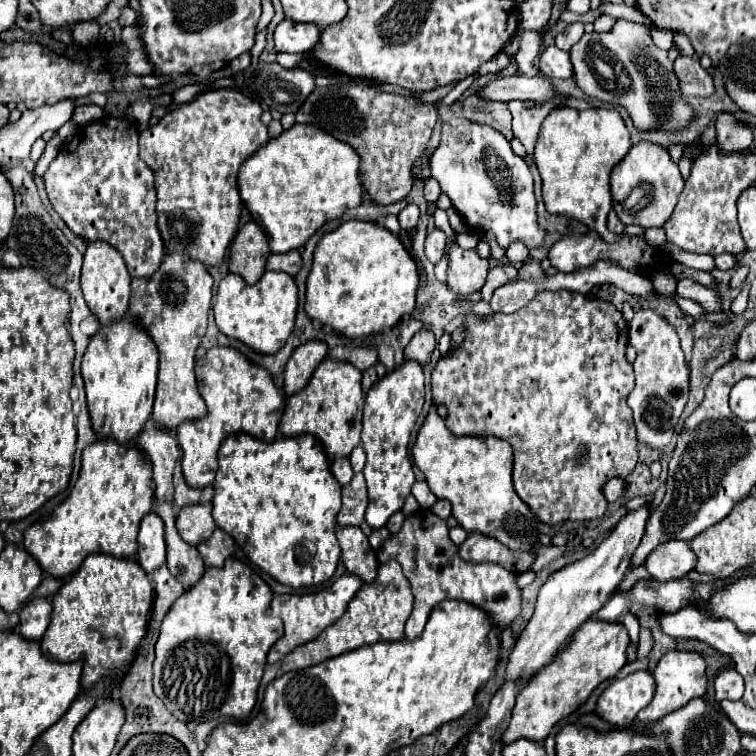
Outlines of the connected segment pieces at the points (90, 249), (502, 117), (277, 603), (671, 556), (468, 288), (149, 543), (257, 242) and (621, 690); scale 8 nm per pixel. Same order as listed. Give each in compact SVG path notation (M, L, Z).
M103 241L87 243L83 271L81 271L81 289L83 289L85 301L91 309L91 313L97 315L101 325L109 325L111 321L115 321L127 313L131 275L127 271L127 265L125 265L121 253L117 253L115 247L111 247L109 243L103 243Z
M499 72L489 73L480 77L465 91L463 94L466 95L466 99L463 101L463 105L465 105L463 116L469 121L489 125L489 127L497 129L499 133L503 133L511 141L513 139L511 111L509 111L507 103L485 103L475 95L477 89L483 87L485 83L498 79L498 74Z
M345 573L331 587L327 587L323 591L317 591L317 593L307 593L307 595L275 595L273 601L271 601L271 607L273 607L273 613L283 619L285 635L271 647L267 655L267 663L273 664L281 661L295 647L313 641L315 637L319 637L321 631L325 631L329 625L333 625L337 619L341 619L341 615L345 613L349 601L355 597L355 593L359 591L361 585L363 585L363 581L359 581L357 575Z
M687 541L661 543L645 561L647 571L657 581L671 581L685 577L697 563L697 555Z
M457 233L451 239L447 269L447 287L453 293L469 295L481 291L487 279L489 261L481 259L475 249L465 251L457 245Z
M149 513L147 517L143 517L139 527L139 551L137 551L139 565L147 573L151 573L165 563L165 555L167 549L165 549L163 519L155 513Z
M249 221L235 235L231 243L231 253L231 273L245 277L245 281L253 285L263 277L265 263L271 253L267 235L255 221Z
M635 671L625 679L613 681L597 701L597 713L617 727L633 725L637 713L655 695L655 679L649 671Z

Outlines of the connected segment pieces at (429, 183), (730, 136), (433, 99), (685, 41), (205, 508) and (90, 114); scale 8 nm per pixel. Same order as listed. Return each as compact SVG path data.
M429 177L429 179L423 183L423 193L425 193L425 199L427 199L429 203L435 203L437 197L439 197L439 193L441 193L439 183L437 183L433 177Z
M719 113L717 115L717 141L725 151L743 151L753 143L753 127L751 123L739 121L735 113Z
M459 81L449 83L449 85L445 85L445 87L439 87L439 89L433 89L433 91L427 91L427 93L421 93L421 95L413 95L413 99L415 99L415 101L421 101L421 103L437 103L437 101L439 101L441 97L445 97L457 83L459 83Z
M674 33L674 44L678 47L682 55L691 57L694 54L694 49L686 35Z
M211 503L207 505L187 505L177 515L177 531L189 545L199 545L211 537L215 529L211 517Z
M79 105L79 107L75 107L71 120L77 125L87 125L87 123L99 121L103 115L105 113L99 105Z

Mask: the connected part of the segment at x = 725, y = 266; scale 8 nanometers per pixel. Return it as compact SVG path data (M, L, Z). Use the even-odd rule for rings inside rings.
M723 253L723 255L715 257L715 265L717 265L717 269L721 269L721 271L729 271L729 269L733 269L733 267L737 265L737 255L733 255L733 253Z

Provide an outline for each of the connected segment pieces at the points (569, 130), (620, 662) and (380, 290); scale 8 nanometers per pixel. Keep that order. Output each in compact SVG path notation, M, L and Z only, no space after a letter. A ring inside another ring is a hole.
M557 107L553 109L547 119L541 125L541 131L537 135L535 143L535 163L543 179L543 203L549 213L567 215L571 219L577 219L585 223L589 229L597 231L605 237L608 243L618 243L621 237L607 229L607 213L613 207L611 199L611 185L609 185L609 173L611 169L627 155L631 149L631 137L627 131L627 125L619 111L615 109L573 109L573 107Z
M599 619L587 621L587 625L583 625L583 629L579 629L575 635L571 649L567 649L567 653L563 653L563 657L559 657L559 661L555 661L555 665L551 665L551 669L539 677L539 681L531 681L531 685L525 685L519 691L511 723L503 735L503 743L513 743L517 739L543 743L559 719L579 709L597 685L621 671L621 667L627 663L629 645L631 637L621 623L607 623Z
M351 219L327 233L313 255L313 269L307 277L307 315L323 325L331 325L337 333L359 339L379 333L387 327L395 327L403 315L415 309L415 293L419 287L419 273L413 257L407 253L403 243L383 225Z

